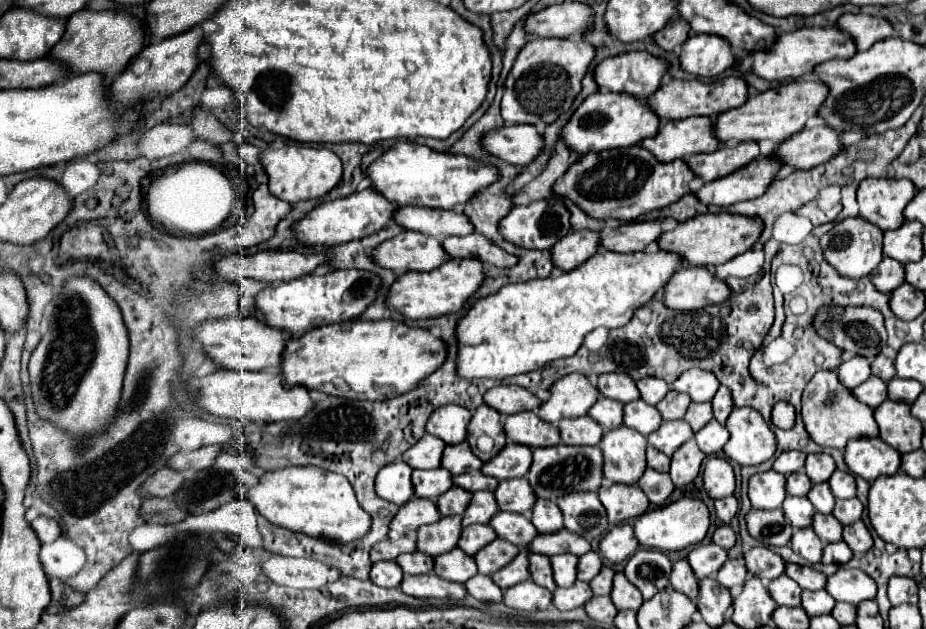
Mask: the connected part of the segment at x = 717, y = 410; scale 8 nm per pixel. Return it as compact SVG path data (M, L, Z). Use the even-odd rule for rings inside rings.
M721 385L719 391L715 393L711 405L713 405L713 417L723 425L731 413L731 391L727 391L727 387Z

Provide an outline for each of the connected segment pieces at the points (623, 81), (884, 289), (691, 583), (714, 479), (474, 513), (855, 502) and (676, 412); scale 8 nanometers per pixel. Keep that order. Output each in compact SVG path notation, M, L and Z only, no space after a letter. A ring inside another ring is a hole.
M633 51L603 59L595 67L593 79L599 89L629 93L643 101L647 95L651 95L651 91L655 91L655 87L661 85L667 69L667 61L653 57L645 51Z
M883 257L883 261L871 273L871 283L881 293L891 293L903 281L905 281L903 279L903 265L901 263L895 263L895 259Z
M681 559L673 565L673 573L671 573L671 587L683 595L687 595L689 599L693 599L693 603L697 601L699 595L699 579L695 577L695 573L691 571L687 559Z
M711 457L703 469L703 487L711 499L723 499L735 491L735 473L727 459Z
M475 491L471 503L467 505L467 511L463 513L463 525L487 523L495 511L499 511L495 495L491 491Z
M857 497L847 499L847 501L837 501L835 509L833 509L833 515L839 519L841 525L851 525L851 523L859 521L861 513L863 513L863 505Z
M671 389L665 395L665 399L657 405L657 409L659 409L659 413L661 413L661 417L665 421L669 421L669 419L683 419L689 403L691 403L691 399L687 399L687 395L677 393L677 391Z

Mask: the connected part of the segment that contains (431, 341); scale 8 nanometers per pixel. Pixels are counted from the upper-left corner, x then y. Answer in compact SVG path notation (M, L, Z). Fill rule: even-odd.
M347 321L335 323L331 327L317 327L307 335L293 337L283 349L281 377L283 387L305 387L309 391L325 391L327 395L339 395L345 399L389 399L393 395L403 395L419 383L419 379L431 375L445 361L445 345L441 339L433 337L427 329L407 327L399 321Z

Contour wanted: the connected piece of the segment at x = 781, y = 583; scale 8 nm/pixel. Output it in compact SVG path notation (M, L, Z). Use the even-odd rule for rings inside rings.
M781 575L775 581L771 581L767 591L769 591L769 595L773 597L773 601L777 605L789 605L789 607L797 607L799 605L801 587L793 579L787 579L785 575Z

